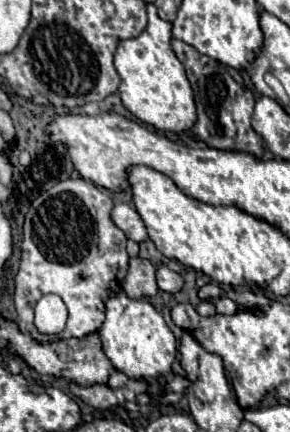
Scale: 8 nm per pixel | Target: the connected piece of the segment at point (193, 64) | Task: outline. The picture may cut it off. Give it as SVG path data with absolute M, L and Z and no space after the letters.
M171 41L171 47L173 47L177 59L185 65L189 83L195 93L199 119L197 119L195 127L191 129L193 135L197 135L201 141L205 141L209 147L215 147L215 149L245 151L255 157L261 157L263 141L251 127L251 115L253 115L253 105L255 105L253 91L249 91L247 87L237 83L235 77L229 73L227 65L223 65L207 55L197 53L197 49L193 49L191 45L187 45L183 41Z

